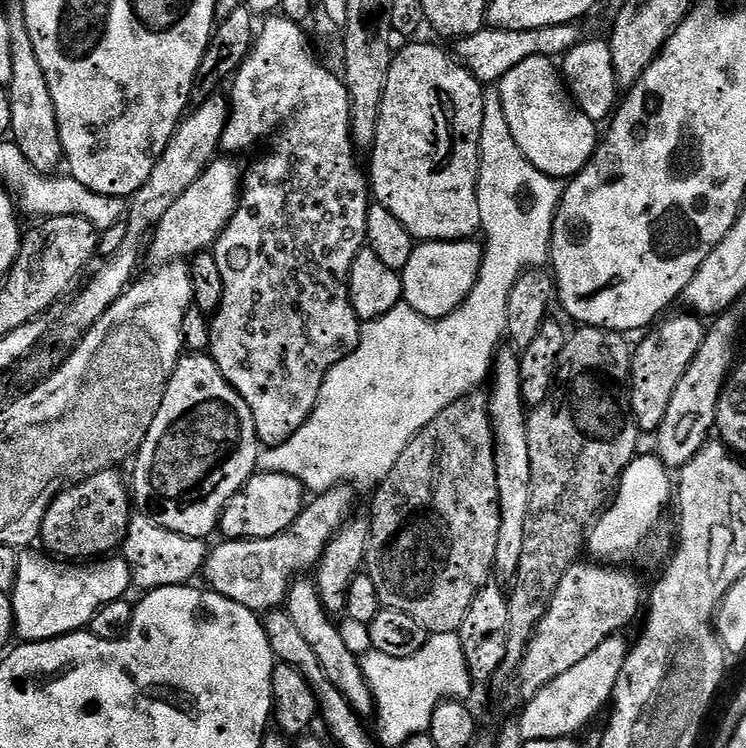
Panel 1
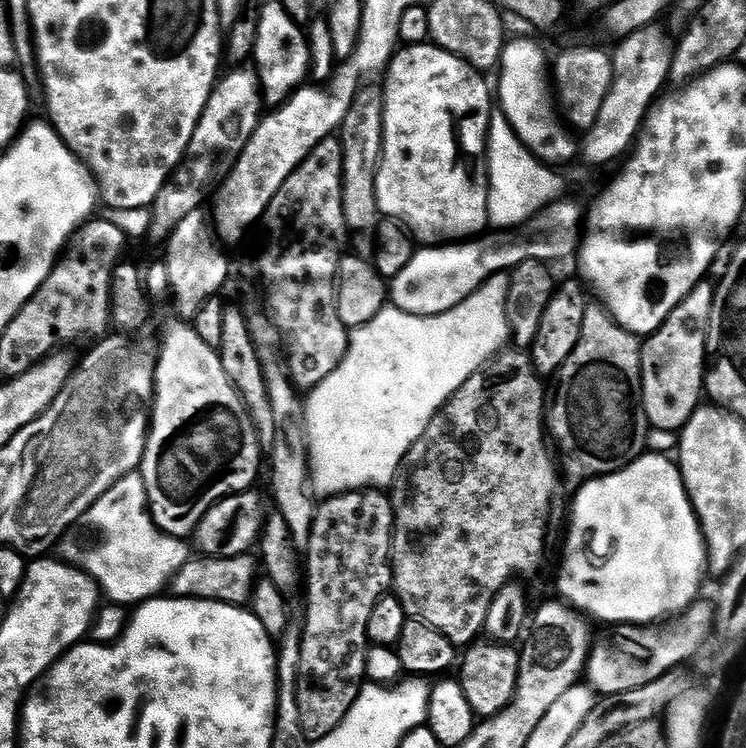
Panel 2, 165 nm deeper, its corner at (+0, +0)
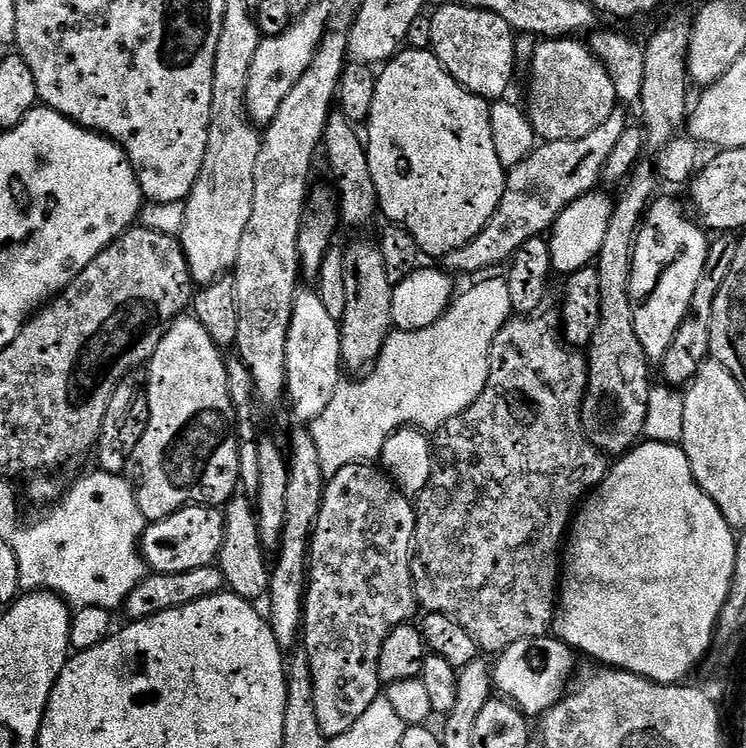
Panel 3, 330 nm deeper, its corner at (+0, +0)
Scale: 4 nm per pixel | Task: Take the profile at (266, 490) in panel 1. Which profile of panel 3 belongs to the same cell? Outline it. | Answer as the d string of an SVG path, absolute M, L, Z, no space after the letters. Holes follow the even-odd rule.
M192 504L161 520L153 520L145 527L142 555L145 565L152 572L182 574L186 570L198 570L198 566L217 563L226 534L226 522L219 507Z

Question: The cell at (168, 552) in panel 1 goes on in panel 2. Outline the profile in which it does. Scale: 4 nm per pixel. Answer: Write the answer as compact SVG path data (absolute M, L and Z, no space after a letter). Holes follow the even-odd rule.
M139 471L126 474L114 482L114 486L110 486L110 490L106 490L106 494L96 501L95 511L100 512L100 516L91 517L92 528L100 535L96 545L84 552L78 541L65 539L59 545L59 555L65 561L78 562L79 567L96 581L101 593L113 604L139 606L146 600L159 597L163 593L160 591L163 588L165 591L174 574L182 570L190 558L190 552L181 537L166 534L152 520L146 486Z

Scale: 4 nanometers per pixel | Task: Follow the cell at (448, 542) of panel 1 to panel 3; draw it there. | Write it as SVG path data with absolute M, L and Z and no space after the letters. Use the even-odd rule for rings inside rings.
M545 314L530 315L527 318L513 318L506 321L502 330L492 343L492 358L488 381L482 394L465 412L450 418L435 433L434 455L436 468L432 472L426 490L415 497L416 510L416 551L412 558L412 577L416 591L416 603L425 613L437 612L454 618L470 638L474 638L481 653L499 654L514 642L533 640L552 632L552 622L556 619L558 603L558 585L562 579L562 549L570 525L582 501L604 480L610 467L610 460L605 453L596 448L588 439L582 419L584 394L588 391L588 357L583 351L564 343L557 321Z

